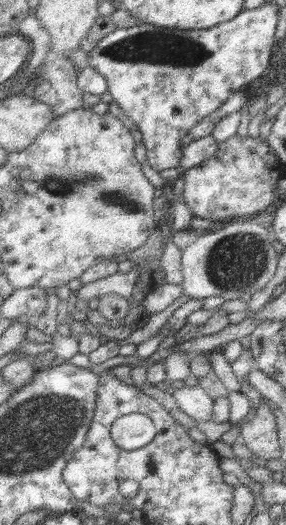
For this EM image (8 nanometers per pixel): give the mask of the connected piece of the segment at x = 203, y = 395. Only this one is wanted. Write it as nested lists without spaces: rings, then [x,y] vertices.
[[[200,384],[194,387],[186,385],[181,389],[176,389],[173,396],[194,422],[209,423],[214,421],[216,399]]]

